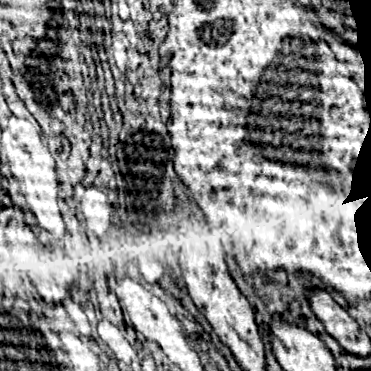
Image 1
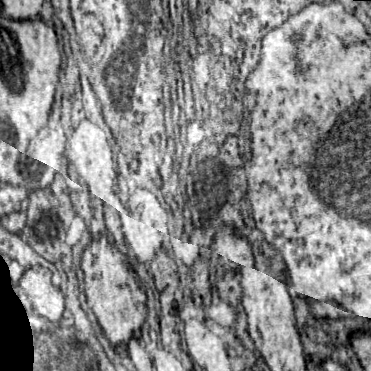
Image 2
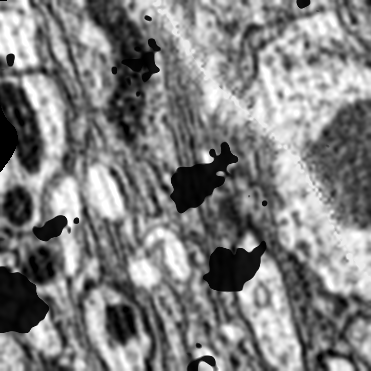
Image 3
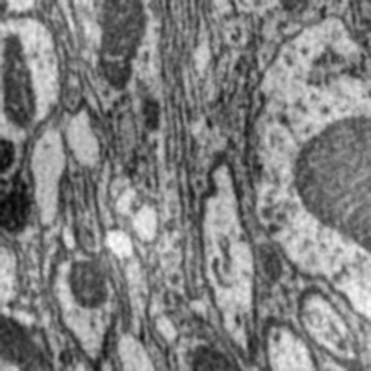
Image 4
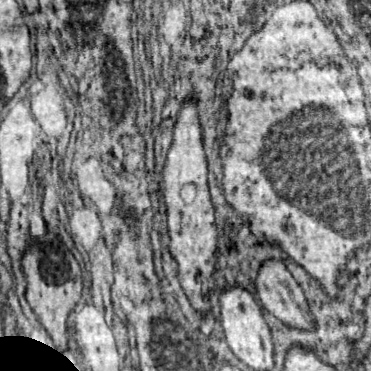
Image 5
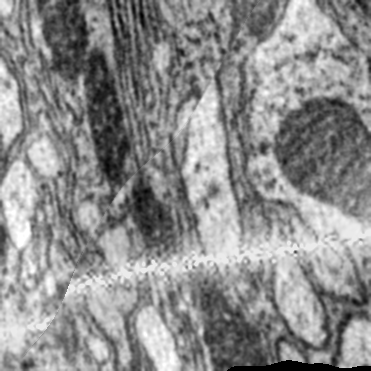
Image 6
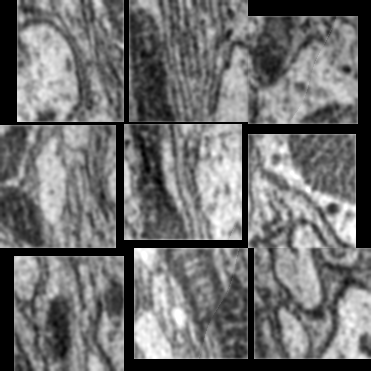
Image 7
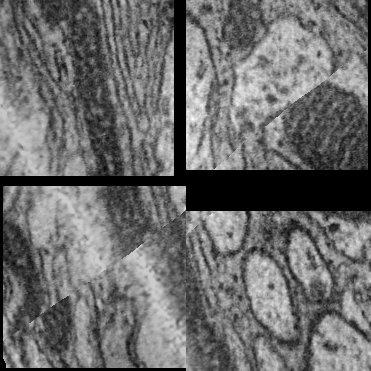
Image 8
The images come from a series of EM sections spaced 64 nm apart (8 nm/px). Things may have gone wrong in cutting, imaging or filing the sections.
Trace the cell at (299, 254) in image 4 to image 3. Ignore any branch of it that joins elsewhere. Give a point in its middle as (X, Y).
(317, 76)

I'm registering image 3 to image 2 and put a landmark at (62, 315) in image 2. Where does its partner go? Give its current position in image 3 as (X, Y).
(65, 351)

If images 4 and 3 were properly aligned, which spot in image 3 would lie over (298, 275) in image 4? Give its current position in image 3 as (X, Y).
(332, 289)

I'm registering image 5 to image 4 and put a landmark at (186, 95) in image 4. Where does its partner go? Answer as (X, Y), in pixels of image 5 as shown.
(154, 71)

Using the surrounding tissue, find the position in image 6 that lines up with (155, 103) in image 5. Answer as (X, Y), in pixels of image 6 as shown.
(151, 140)

